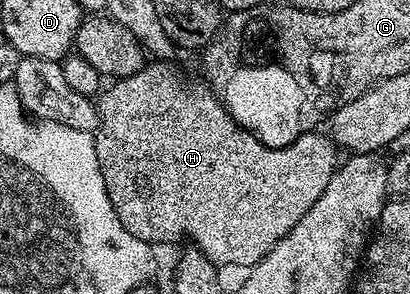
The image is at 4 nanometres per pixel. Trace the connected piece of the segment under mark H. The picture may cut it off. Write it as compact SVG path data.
M150 62L139 73L110 82L100 92L99 118L95 128L95 138L99 169L103 173L103 185L107 189L107 197L113 206L113 214L119 217L121 227L127 229L127 233L139 237L146 245L169 243L172 239L181 239L186 235L193 242L190 244L196 250L204 253L211 262L222 268L233 266L248 269L254 267L284 235L291 233L291 229L297 224L299 217L303 217L303 213L307 213L307 209L311 209L311 205L315 205L315 201L319 201L323 189L327 189L327 181L331 181L334 171L339 166L338 148L332 138L325 133L300 135L295 142L286 147L263 145L254 132L241 127L231 118L229 108L213 94L204 82L184 83L171 68L173 67L164 62Z

